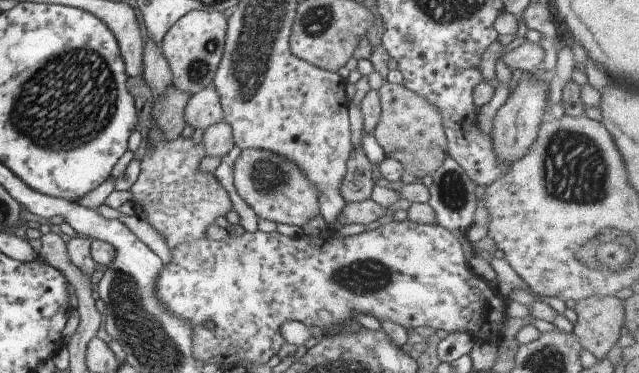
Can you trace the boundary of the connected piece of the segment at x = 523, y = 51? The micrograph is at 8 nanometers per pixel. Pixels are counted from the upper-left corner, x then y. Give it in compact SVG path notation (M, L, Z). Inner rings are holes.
M523 42L513 44L501 54L500 60L510 70L522 70L524 72L543 68L544 51L537 42Z

